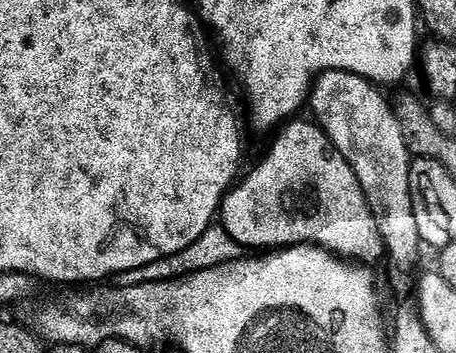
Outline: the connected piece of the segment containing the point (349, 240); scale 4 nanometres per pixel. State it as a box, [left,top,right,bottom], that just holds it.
[220,119,383,262]

